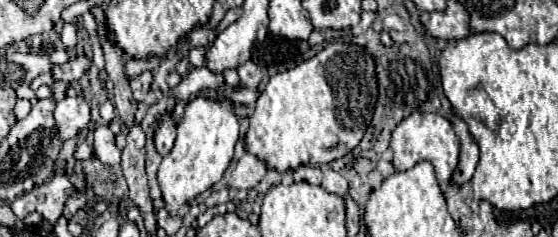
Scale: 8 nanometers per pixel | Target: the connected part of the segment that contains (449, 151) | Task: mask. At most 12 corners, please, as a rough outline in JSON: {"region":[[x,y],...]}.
{"region":[[411,113],[395,127],[393,167],[429,161],[447,187],[459,161],[453,125]]}

